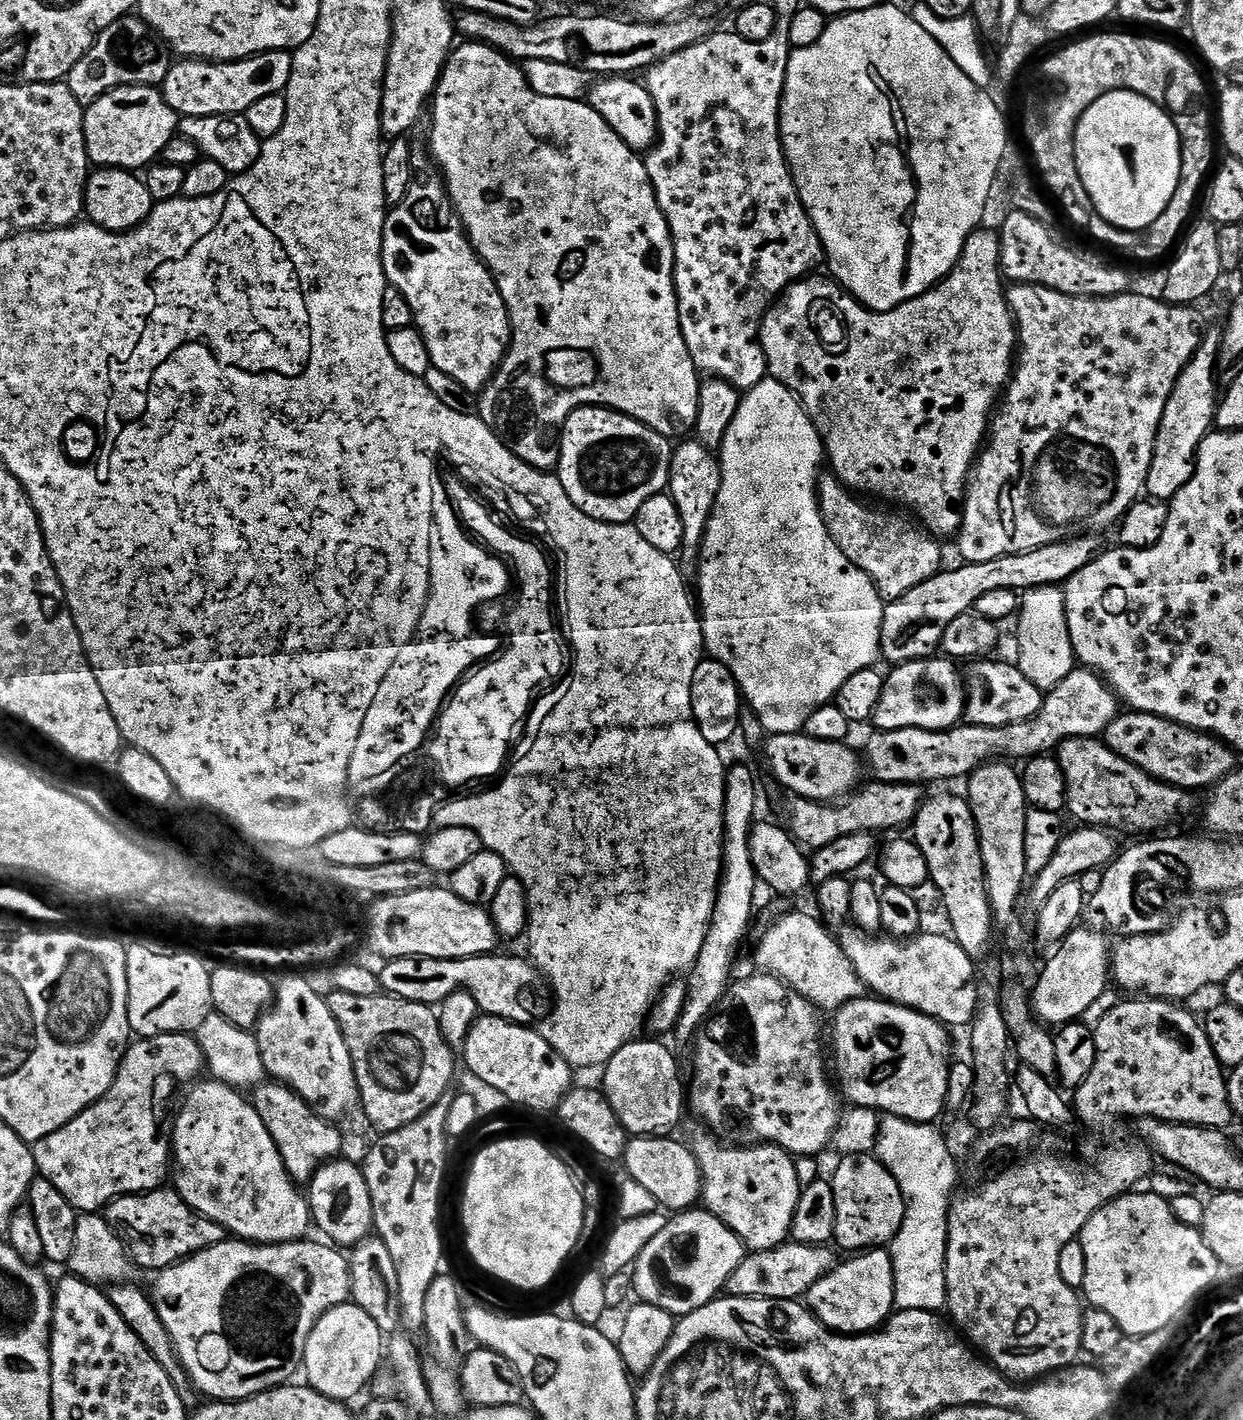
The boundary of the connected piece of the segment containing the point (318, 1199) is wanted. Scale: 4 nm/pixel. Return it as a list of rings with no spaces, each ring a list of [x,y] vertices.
[[[331,1159],[317,1168],[307,1183],[306,1199],[312,1214],[312,1224],[320,1227],[324,1235],[321,1237],[348,1250],[373,1235],[374,1202],[370,1202],[370,1186],[366,1186],[363,1167],[342,1159]]]

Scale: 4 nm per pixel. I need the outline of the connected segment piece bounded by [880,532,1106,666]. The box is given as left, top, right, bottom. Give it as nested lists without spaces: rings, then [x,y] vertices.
[[[1088,532],[1085,536],[1080,536],[1077,540],[1068,540],[1065,544],[1053,542],[1044,544],[1041,548],[1036,548],[1032,552],[1019,552],[1017,556],[1003,556],[990,562],[978,562],[970,564],[961,563],[961,568],[941,570],[926,582],[914,586],[902,598],[885,603],[884,617],[882,618],[882,630],[880,631],[880,651],[883,659],[889,660],[889,665],[895,666],[908,663],[914,659],[927,660],[941,647],[944,638],[944,627],[946,627],[958,614],[966,614],[973,611],[976,600],[982,598],[982,594],[988,594],[990,590],[1002,590],[1011,588],[1013,590],[1029,590],[1043,585],[1059,585],[1067,582],[1078,570],[1082,570],[1091,560],[1095,560],[1101,552],[1105,551],[1104,536],[1100,532]]]

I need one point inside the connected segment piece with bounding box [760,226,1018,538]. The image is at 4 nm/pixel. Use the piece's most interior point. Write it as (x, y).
(910, 392)

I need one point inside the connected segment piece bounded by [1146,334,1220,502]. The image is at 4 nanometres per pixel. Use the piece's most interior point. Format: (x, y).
(1190, 413)

